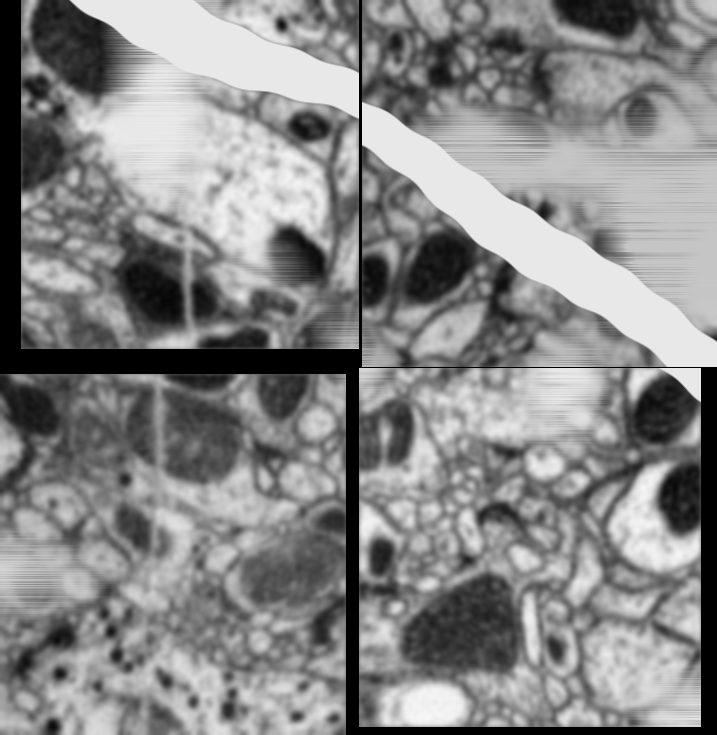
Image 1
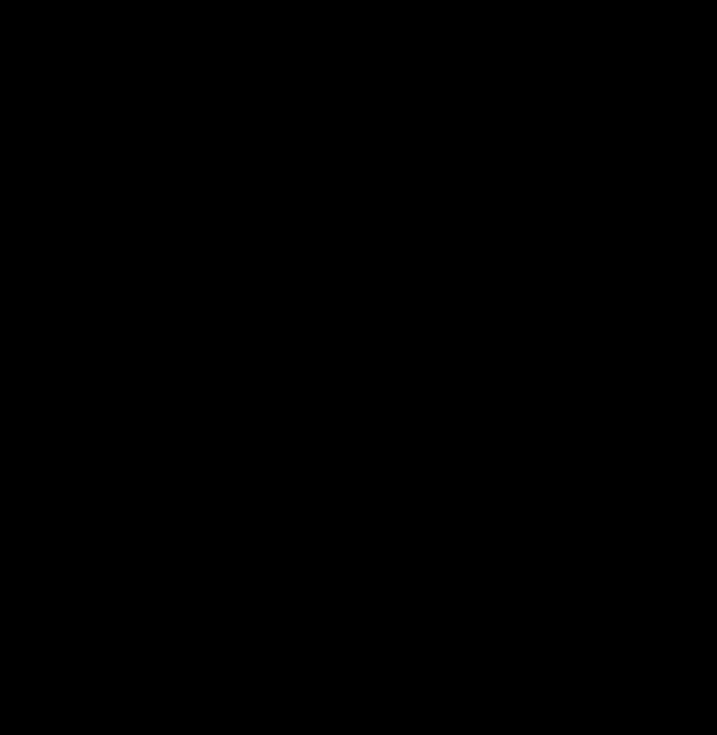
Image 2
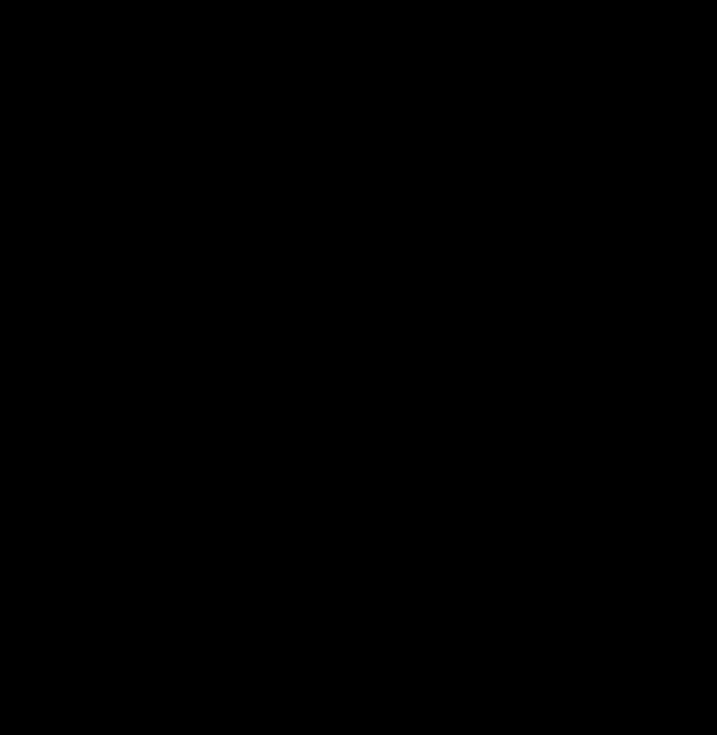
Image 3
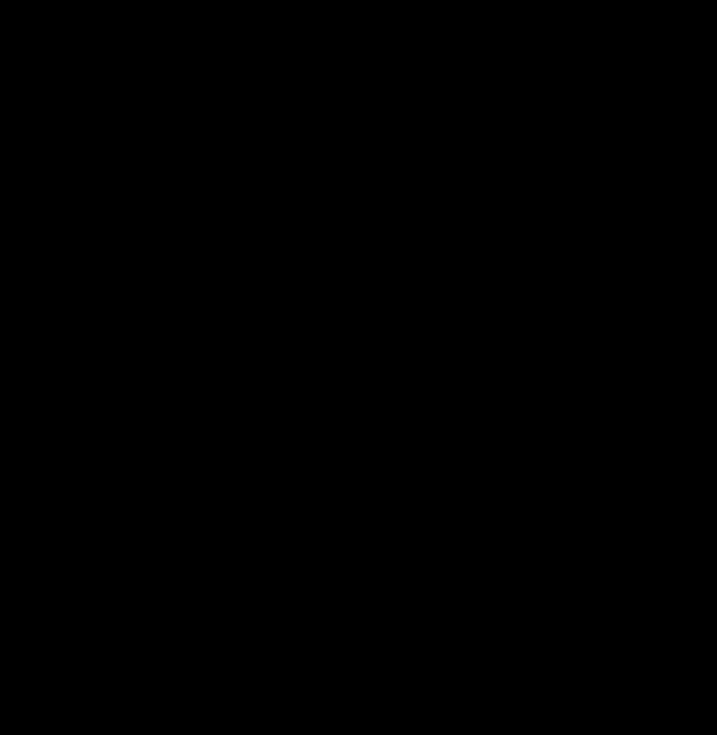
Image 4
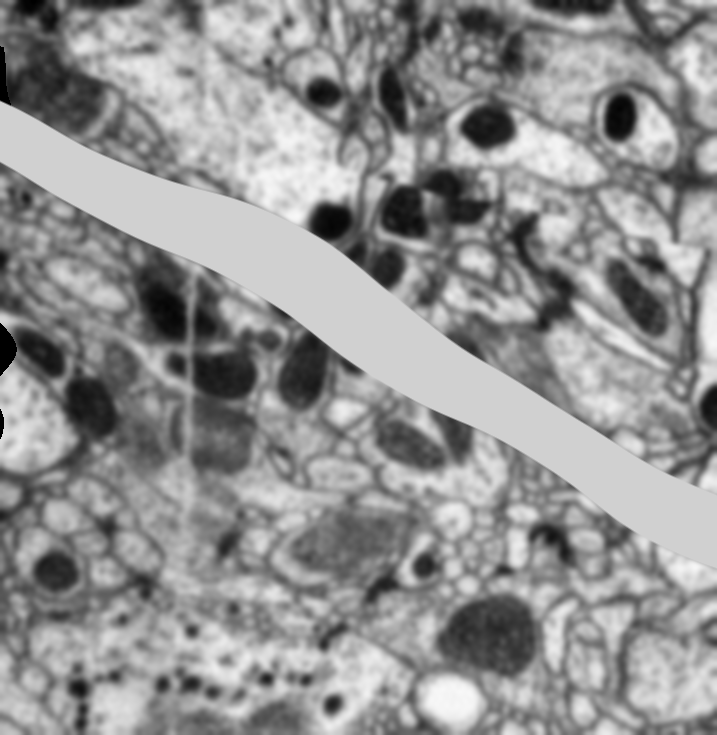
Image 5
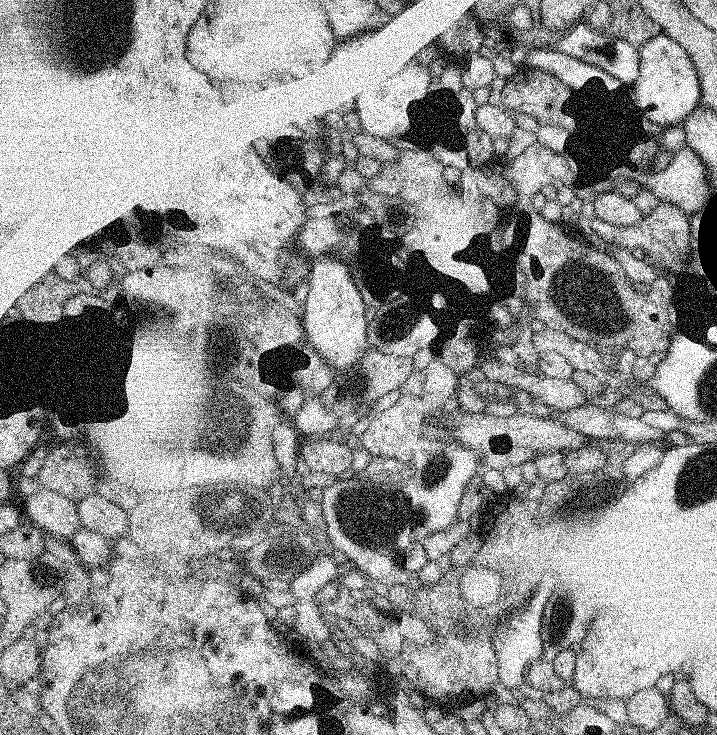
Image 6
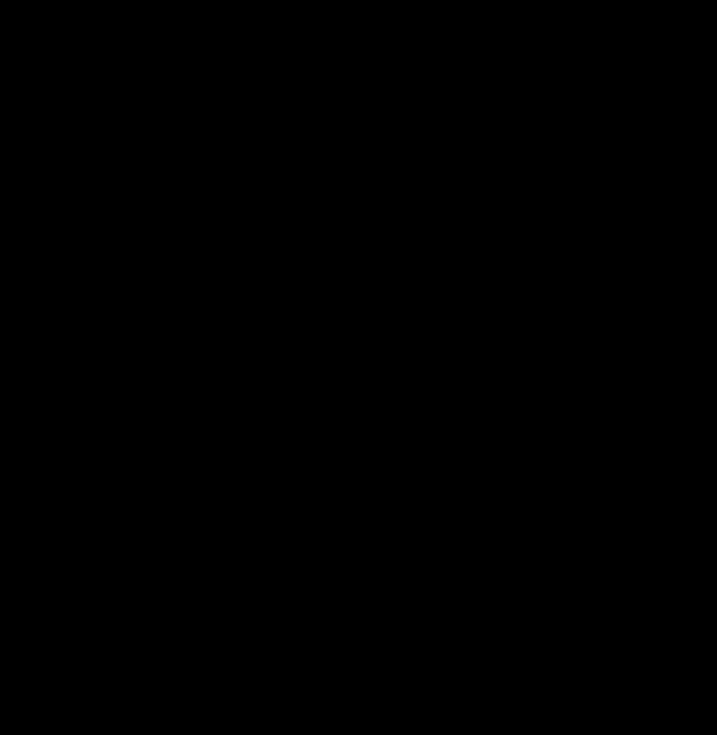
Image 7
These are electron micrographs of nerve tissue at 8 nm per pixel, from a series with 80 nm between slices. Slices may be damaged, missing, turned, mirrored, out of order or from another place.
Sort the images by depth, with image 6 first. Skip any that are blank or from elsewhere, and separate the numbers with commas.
6, 1, 5

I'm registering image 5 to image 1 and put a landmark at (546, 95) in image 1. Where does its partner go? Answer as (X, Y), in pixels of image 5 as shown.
(518, 78)

